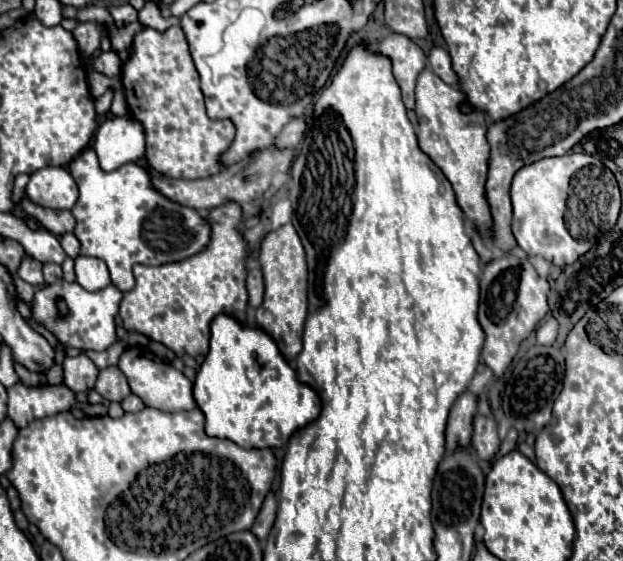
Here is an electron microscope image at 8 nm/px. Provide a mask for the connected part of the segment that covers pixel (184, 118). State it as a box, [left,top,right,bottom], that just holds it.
[120,25,236,179]

